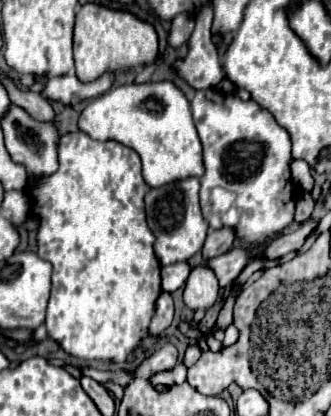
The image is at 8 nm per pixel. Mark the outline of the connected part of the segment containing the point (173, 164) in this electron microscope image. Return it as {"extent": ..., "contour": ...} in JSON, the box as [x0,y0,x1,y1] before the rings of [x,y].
{"extent":[78,81,202,187],"contour":[[[172,81],[158,83],[130,83],[106,91],[92,99],[78,117],[78,129],[98,141],[116,139],[134,149],[142,159],[142,177],[148,187],[162,187],[166,183],[202,177],[202,145],[196,133],[190,103]]]}

